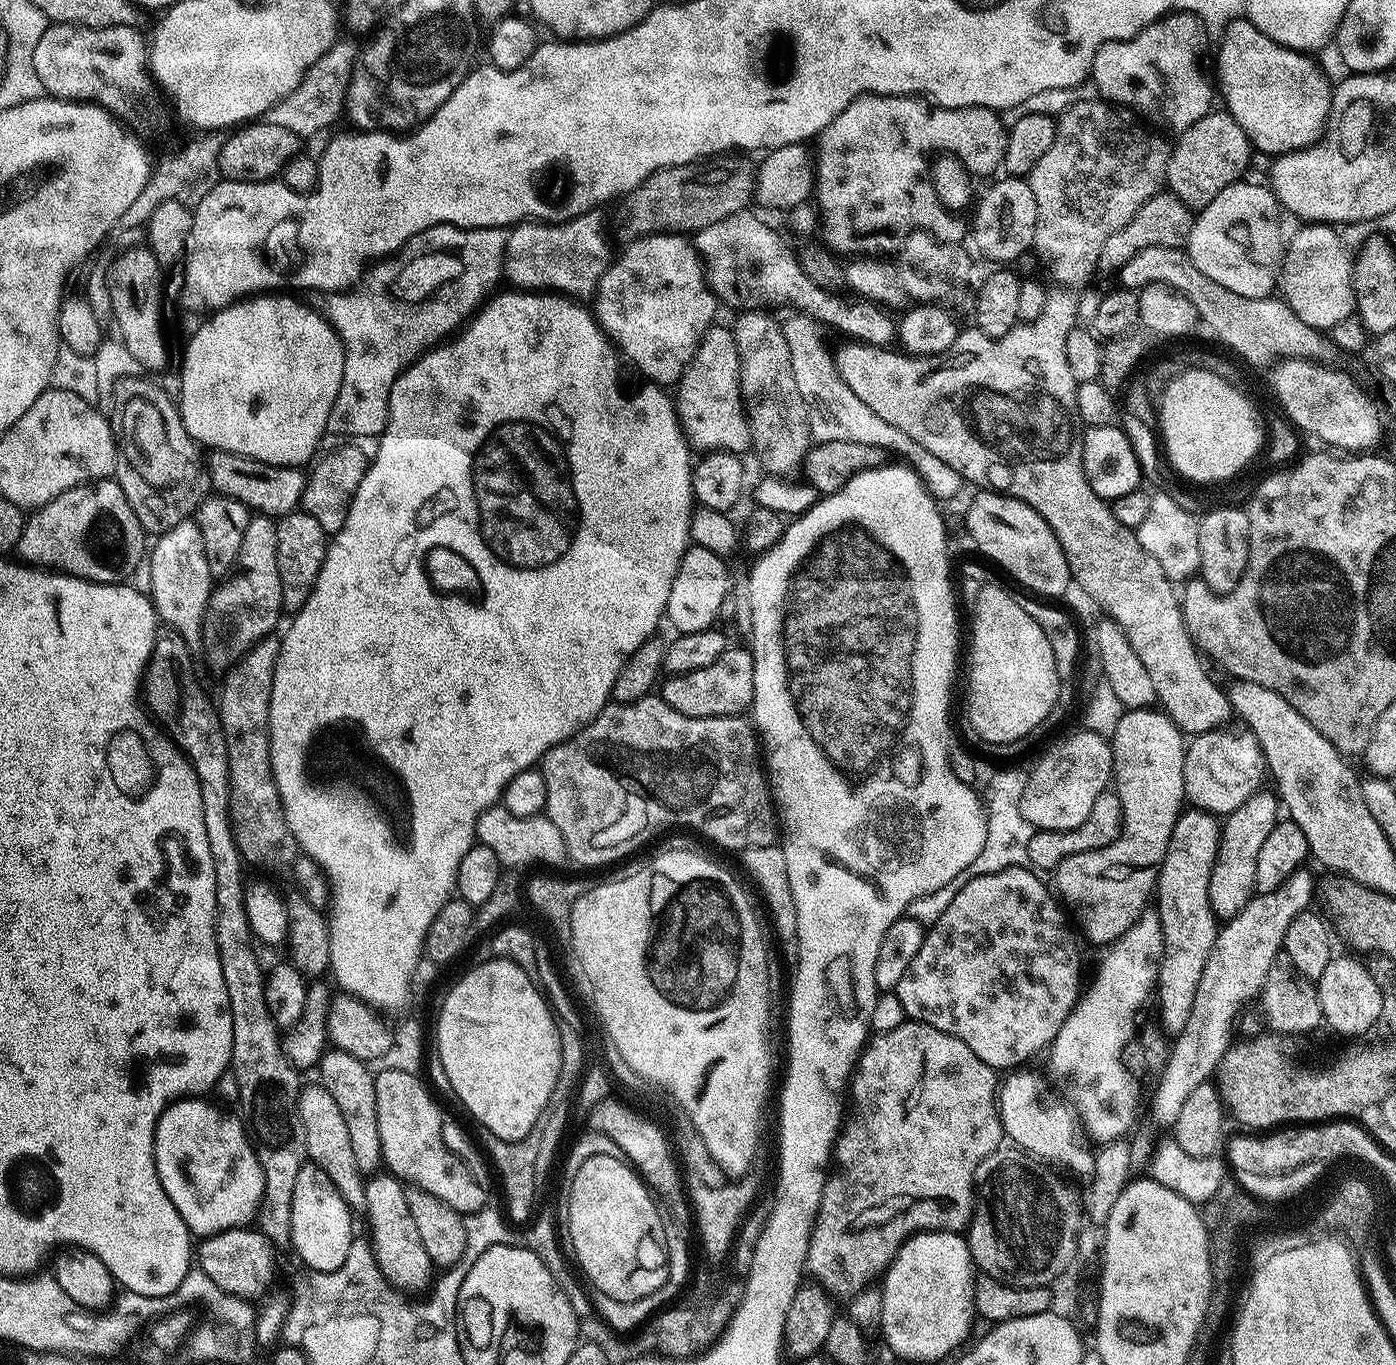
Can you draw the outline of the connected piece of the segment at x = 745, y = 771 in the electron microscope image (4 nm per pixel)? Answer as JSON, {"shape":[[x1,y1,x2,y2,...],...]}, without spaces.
{"shape":[[656,694,646,695,638,702,629,704,610,702,589,724,585,724,576,731,570,739,563,740,558,746,551,748,544,755,539,770,544,775,546,784,546,815,564,839,567,859,573,860,576,864,585,864,588,868,608,864,611,860,623,861,628,858,623,856,628,856,635,848,642,847,651,838,652,832,658,831,659,828,668,828,671,824,693,828,694,831,701,832,706,839,713,840,724,848,737,848,737,850,754,846,770,846,776,844,778,840,778,813,772,803,772,789,768,787,766,768,762,763,762,748,758,743,758,736,753,725,743,715,707,716,706,718,683,716]]}

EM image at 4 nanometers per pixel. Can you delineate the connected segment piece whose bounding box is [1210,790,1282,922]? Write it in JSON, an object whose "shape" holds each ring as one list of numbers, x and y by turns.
{"shape":[[1261,790,1246,798,1246,802,1238,806,1238,810,1223,817,1218,854,1214,870,1210,872,1210,902,1221,921,1234,919,1242,910,1242,906,1252,900,1256,892,1254,873,1258,867,1258,854,1262,851,1262,845,1270,835,1270,830,1274,830,1281,816,1282,804,1275,791]]}

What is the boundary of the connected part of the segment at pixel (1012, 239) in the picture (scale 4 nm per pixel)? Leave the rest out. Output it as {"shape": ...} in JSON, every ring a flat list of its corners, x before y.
{"shape":[[1003,178,988,188,988,193,980,200,976,210,976,218,971,222,970,240,976,243,975,251,988,260,1016,260,1027,248,1036,243,1036,227,1038,226,1038,202,1034,202,1034,190,1030,190,1027,179]]}

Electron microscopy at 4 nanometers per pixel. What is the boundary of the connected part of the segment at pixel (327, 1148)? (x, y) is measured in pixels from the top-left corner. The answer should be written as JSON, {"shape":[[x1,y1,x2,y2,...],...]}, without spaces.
{"shape":[[319,1084,307,1085,301,1091,299,1117,302,1118,303,1129,306,1130,309,1161,315,1167,322,1169,353,1213,365,1213,368,1209,366,1206,366,1182,360,1167,354,1160,350,1134,347,1133,346,1122,343,1121,334,1098]]}

